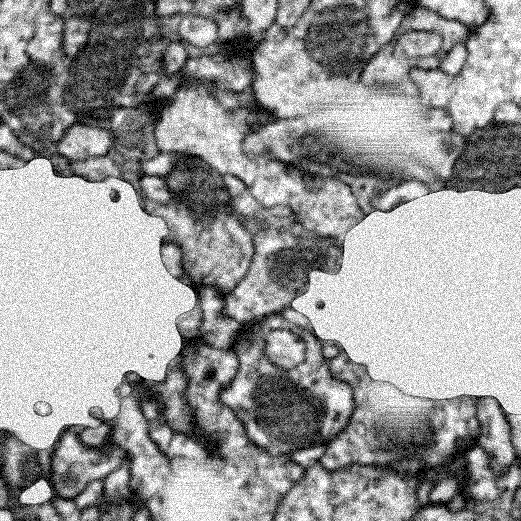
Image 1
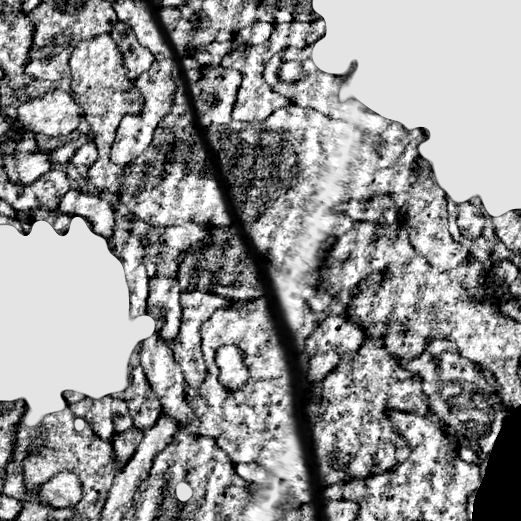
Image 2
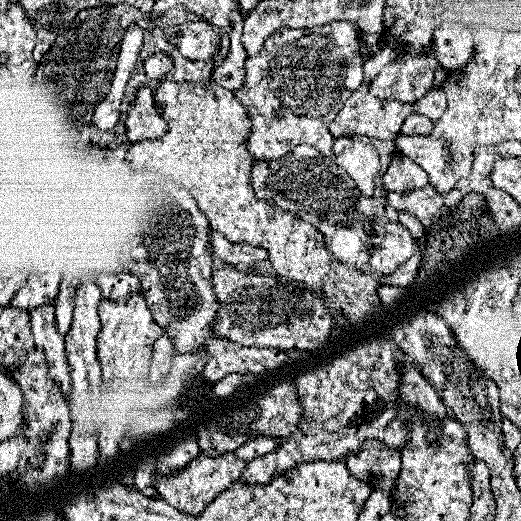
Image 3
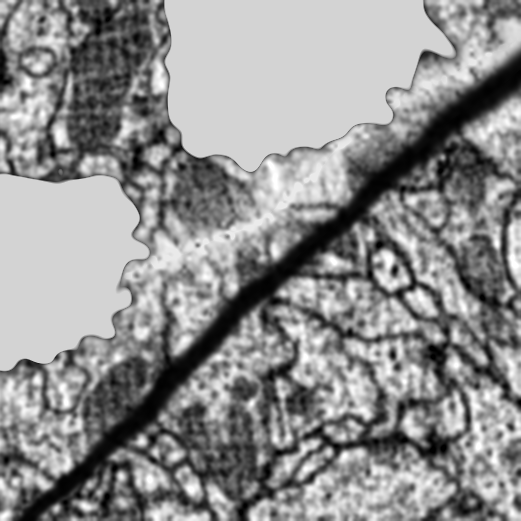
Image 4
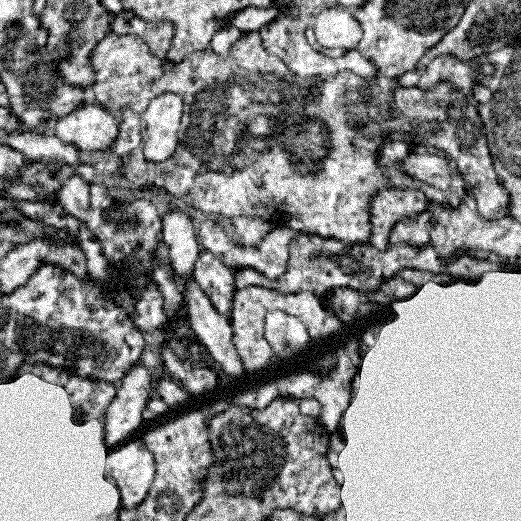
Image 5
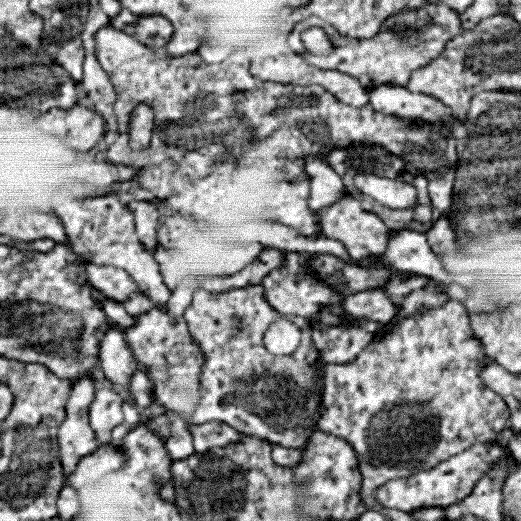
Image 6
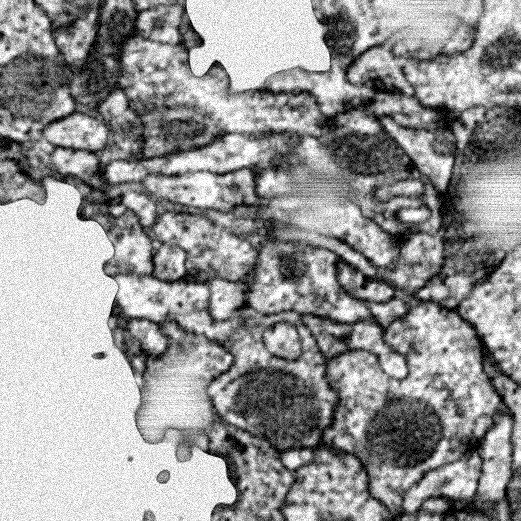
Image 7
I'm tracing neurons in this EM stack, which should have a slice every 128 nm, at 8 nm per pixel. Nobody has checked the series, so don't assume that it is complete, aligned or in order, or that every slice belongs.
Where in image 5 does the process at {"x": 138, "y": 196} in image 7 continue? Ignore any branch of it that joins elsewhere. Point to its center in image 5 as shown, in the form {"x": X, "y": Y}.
{"x": 177, "y": 228}

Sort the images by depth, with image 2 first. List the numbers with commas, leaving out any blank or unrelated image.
2, 5, 6, 7, 1, 3, 4

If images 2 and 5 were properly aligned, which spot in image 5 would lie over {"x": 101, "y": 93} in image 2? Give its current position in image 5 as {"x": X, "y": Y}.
{"x": 119, "y": 94}

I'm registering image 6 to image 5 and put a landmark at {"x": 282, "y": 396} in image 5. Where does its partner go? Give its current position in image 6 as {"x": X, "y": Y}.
{"x": 248, "y": 443}

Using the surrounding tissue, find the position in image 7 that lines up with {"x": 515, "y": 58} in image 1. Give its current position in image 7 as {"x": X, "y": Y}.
{"x": 515, "y": 58}

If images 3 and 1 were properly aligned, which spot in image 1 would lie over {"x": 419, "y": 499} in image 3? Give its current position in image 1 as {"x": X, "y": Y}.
{"x": 482, "y": 484}

